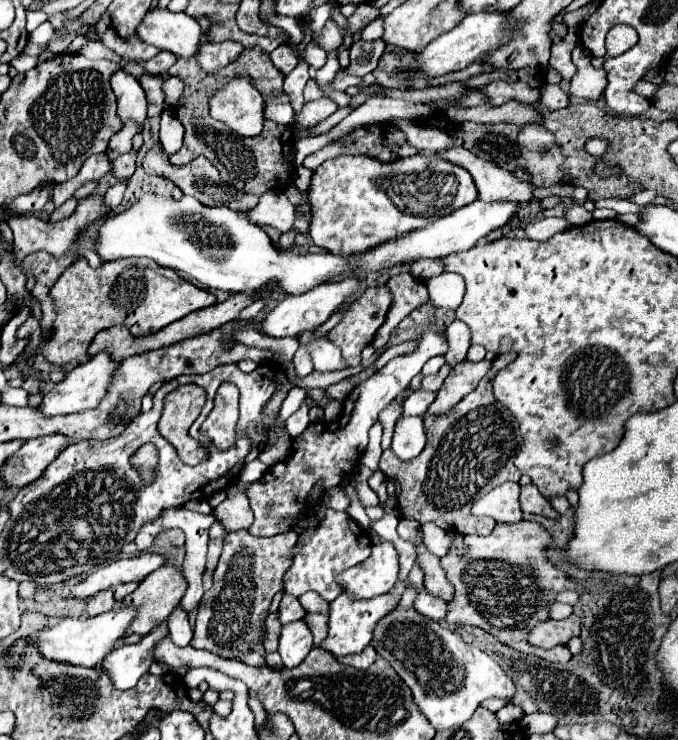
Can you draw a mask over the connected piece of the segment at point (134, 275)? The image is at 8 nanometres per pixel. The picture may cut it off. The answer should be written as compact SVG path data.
M79 257L69 269L61 273L51 289L51 295L59 311L51 337L43 337L43 331L33 315L23 327L19 327L16 336L18 339L31 339L31 345L27 345L25 353L43 353L59 367L69 363L85 363L89 343L103 329L113 325L127 325L133 337L143 337L197 309L211 307L217 301L213 293L187 283L173 269L165 269L151 259L121 259L93 269L85 257Z

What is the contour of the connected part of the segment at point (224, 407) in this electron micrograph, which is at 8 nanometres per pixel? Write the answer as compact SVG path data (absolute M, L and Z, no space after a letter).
M223 383L215 395L215 407L203 423L203 433L211 437L211 441L219 449L231 447L235 439L235 423L237 423L237 399L239 391L231 383Z

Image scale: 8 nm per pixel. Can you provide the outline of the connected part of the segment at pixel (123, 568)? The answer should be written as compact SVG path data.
M137 555L137 557L129 557L129 559L119 559L103 569L99 569L97 573L85 577L81 583L77 583L71 591L71 595L75 599L87 599L93 597L95 593L121 585L121 583L129 583L129 581L137 581L141 583L151 571L159 569L163 565L163 557L161 555Z

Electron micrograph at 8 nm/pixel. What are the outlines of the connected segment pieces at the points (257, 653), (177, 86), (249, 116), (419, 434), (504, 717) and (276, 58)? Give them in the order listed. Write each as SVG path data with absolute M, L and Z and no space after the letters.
M253 647L245 657L241 657L241 661L245 661L247 665L255 665L255 667L259 667L259 665L265 665L265 657L263 657L263 651L261 649L257 649L257 647Z
M179 77L163 79L163 93L165 93L165 109L175 107L177 97L183 93L183 83L179 83Z
M235 75L229 83L209 97L209 115L223 121L243 137L255 137L263 131L261 93L249 75Z
M403 415L395 423L391 449L395 451L395 455L399 459L403 459L403 461L415 459L423 451L425 443L427 443L427 435L425 435L425 427L423 427L423 419L421 417Z
M507 703L503 709L497 711L497 719L499 723L513 723L513 721L521 721L521 713L523 709L515 703Z
M281 45L277 47L273 53L271 53L271 61L275 63L275 67L281 71L281 73L291 73L297 63L299 63L299 55L289 47L289 45Z

